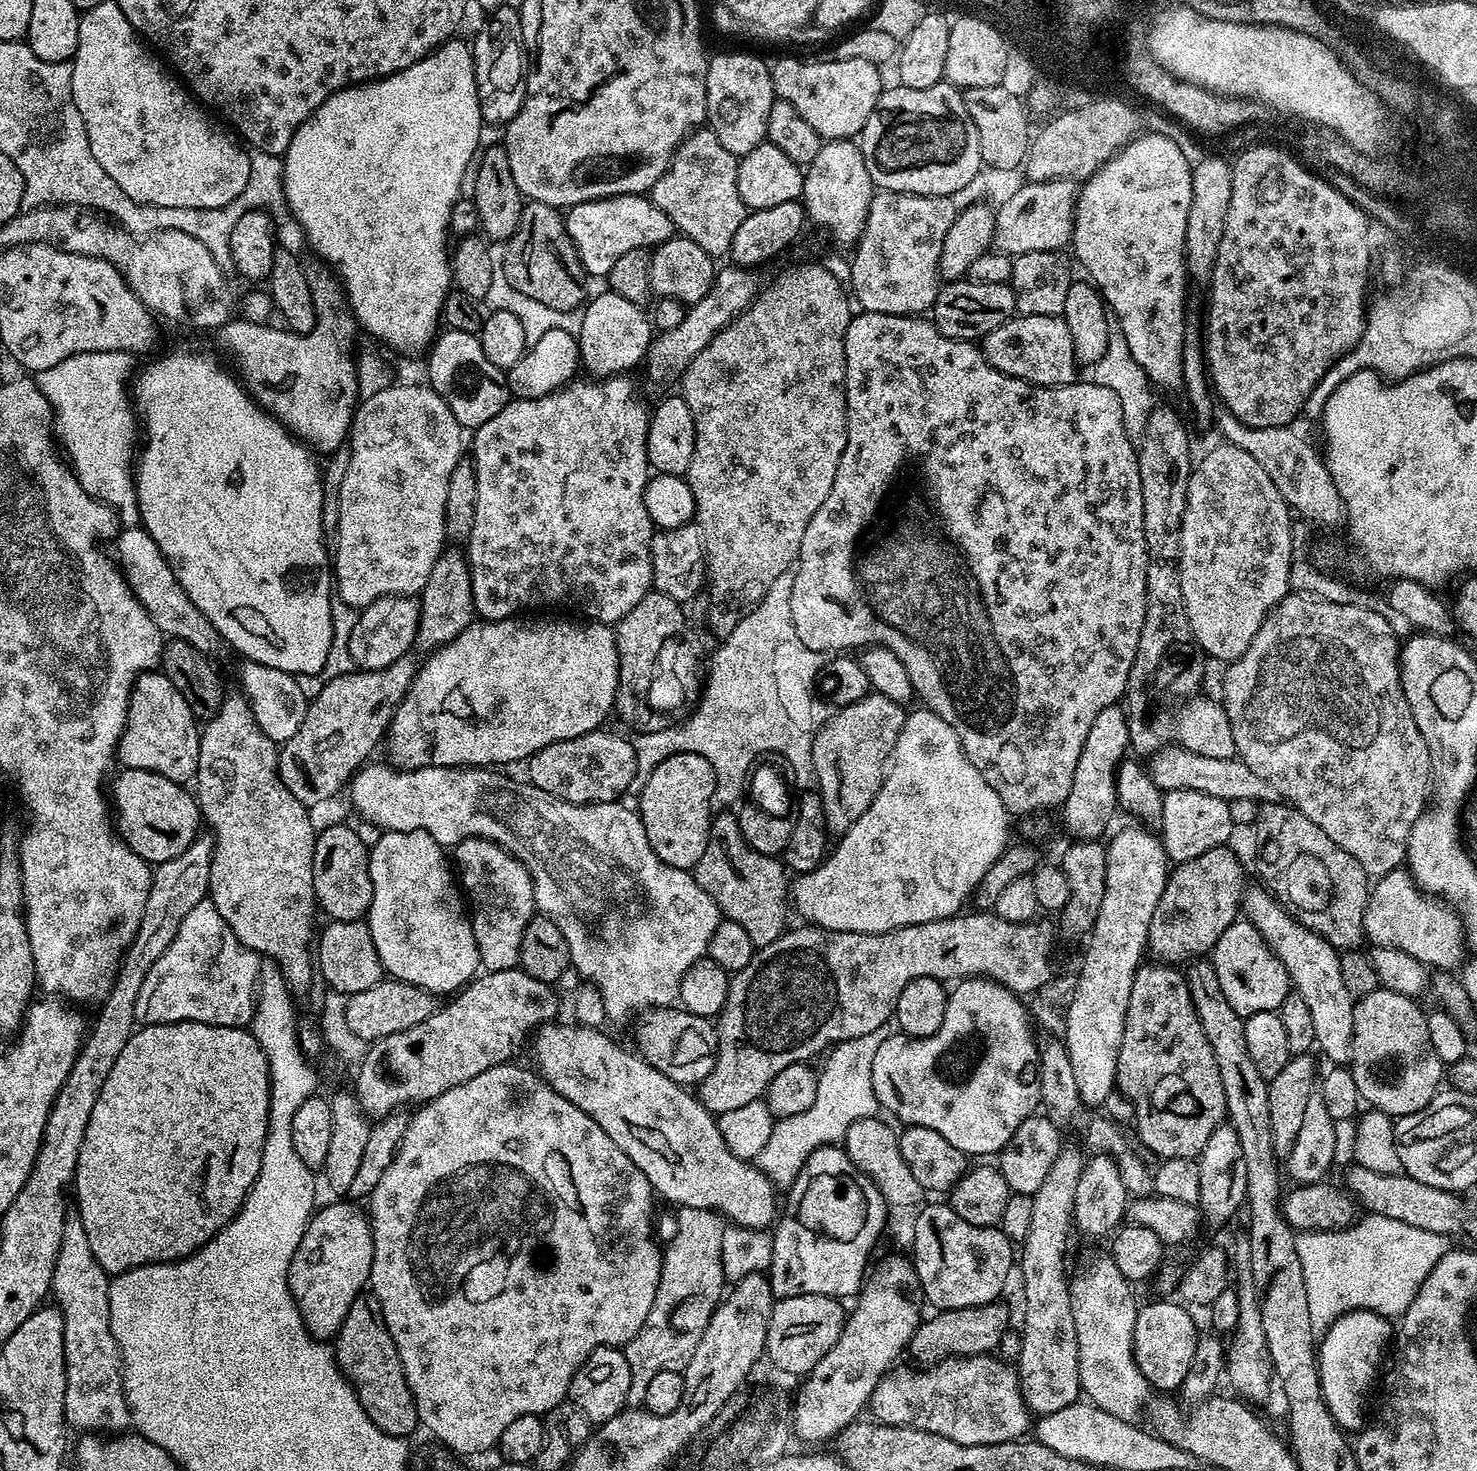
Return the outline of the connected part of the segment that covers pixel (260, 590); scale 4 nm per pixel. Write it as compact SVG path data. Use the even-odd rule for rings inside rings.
M168 352L153 364L146 365L141 372L139 369L134 380L134 407L142 421L142 447L138 452L135 477L142 526L150 538L158 542L158 550L162 550L164 557L171 562L178 582L182 582L182 588L186 594L190 594L190 602L194 602L202 614L206 614L227 647L229 644L234 651L241 652L239 655L243 659L253 660L262 666L274 666L274 670L291 672L295 677L300 674L319 677L330 654L334 611L334 564L330 559L330 548L322 524L322 464L315 460L317 457L310 451L309 445L296 439L285 424L267 412L249 394L243 383L233 376L208 352Z

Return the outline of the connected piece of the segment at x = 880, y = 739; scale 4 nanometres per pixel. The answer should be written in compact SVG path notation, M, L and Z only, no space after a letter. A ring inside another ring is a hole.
M869 691L861 700L855 700L853 704L845 704L837 707L829 715L829 718L818 730L818 734L812 743L812 767L811 775L816 775L815 787L822 798L822 810L826 814L826 826L833 837L843 836L846 830L866 810L870 810L870 802L878 794L878 790L884 781L886 765L891 761L894 742L898 742L898 734L904 725L905 709L898 702L886 698L882 694Z

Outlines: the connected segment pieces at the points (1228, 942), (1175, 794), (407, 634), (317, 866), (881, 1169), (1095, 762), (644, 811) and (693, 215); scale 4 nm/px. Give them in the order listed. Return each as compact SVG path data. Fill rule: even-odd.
M1238 918L1226 926L1222 938L1218 938L1212 948L1210 959L1218 974L1218 986L1222 986L1222 994L1226 994L1226 1002L1234 1006L1239 1016L1248 1017L1260 1011L1275 1012L1288 997L1290 981L1286 966L1282 966L1272 947L1247 918Z
M1174 790L1164 793L1162 802L1162 822L1158 825L1158 835L1164 844L1164 853L1173 865L1198 858L1206 850L1214 850L1229 843L1234 833L1227 800L1214 798L1214 794L1202 794L1198 790Z
M410 596L378 598L357 615L353 632L349 636L350 658L357 669L369 672L390 666L398 658L409 655L416 643L420 621L420 601Z
M351 823L332 824L329 828L321 827L316 833L314 846L314 894L321 913L328 915L329 921L364 920L368 915L374 886L370 878L368 853L370 848L353 830Z
M879 1115L858 1118L854 1126L846 1130L842 1147L848 1153L850 1162L854 1162L854 1166L858 1166L860 1172L865 1172L874 1182L874 1186L878 1186L882 1198L889 1206L893 1209L919 1209L926 1196L925 1190L918 1186L914 1174L910 1174L910 1166L906 1166L906 1161L902 1158L897 1129L892 1129L887 1124L887 1119L880 1119Z
M1111 704L1106 706L1098 714L1098 718L1094 718L1094 726L1090 726L1090 734L1086 734L1086 742L1082 746L1082 754L1078 754L1078 766L1074 766L1074 782L1070 786L1070 794L1066 798L1066 802L1062 805L1062 813L1064 812L1064 824L1068 827L1068 832L1072 838L1076 840L1100 840L1103 837L1104 827L1112 820L1112 815L1117 815L1118 805L1116 803L1116 771L1120 769L1120 761L1129 755L1130 745L1128 742L1128 714L1120 704Z
M693 752L670 754L670 758L658 762L658 766L654 766L650 778L646 778L646 786L638 793L640 821L646 830L646 838L654 850L654 854L658 854L658 858L662 862L666 862L666 866L692 870L695 869L698 858L702 858L708 845L708 831L714 815L712 791L715 785L714 766L710 766L710 762L706 758L702 758L702 754Z
M701 126L688 133L688 137L676 148L672 155L672 165L654 182L650 199L656 203L658 210L670 218L673 229L681 236L689 236L702 250L706 250L713 258L727 257L732 250L734 234L738 234L738 226L742 226L746 209L738 194L738 157L730 154L722 142L713 134L712 129Z

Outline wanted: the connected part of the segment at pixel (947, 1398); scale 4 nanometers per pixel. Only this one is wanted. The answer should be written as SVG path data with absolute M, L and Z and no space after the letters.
M985 1354L983 1356L954 1356L946 1360L933 1363L931 1366L925 1367L923 1370L912 1368L900 1368L901 1366L893 1367L891 1370L884 1373L880 1377L880 1381L874 1386L872 1396L868 1399L866 1408L870 1413L871 1419L881 1424L893 1424L894 1426L906 1426L907 1428L917 1428L918 1430L926 1430L930 1434L942 1434L942 1438L950 1438L959 1444L966 1446L982 1446L983 1444L1001 1444L1002 1442L1010 1442L1011 1440L1019 1440L1029 1431L1030 1428L1030 1413L1028 1407L1024 1405L1024 1399L1020 1393L1020 1377L1017 1369L1012 1368L1008 1364L1003 1364L1000 1360L995 1360L995 1355Z

